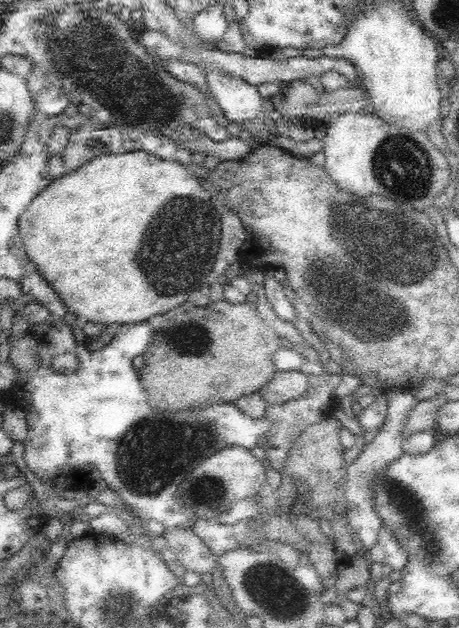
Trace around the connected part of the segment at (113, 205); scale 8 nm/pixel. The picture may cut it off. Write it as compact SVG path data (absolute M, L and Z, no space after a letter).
M128 151L128 153L99 155L73 171L68 171L62 177L52 179L52 183L45 187L32 199L28 209L19 218L19 236L24 245L25 253L40 272L44 280L56 291L56 294L68 307L68 311L75 313L81 322L90 323L140 323L148 321L156 315L163 316L175 308L180 308L184 301L189 302L200 287L213 278L213 266L216 251L219 251L220 217L216 213L214 203L210 201L210 191L202 189L204 179L200 173L190 171L188 166L176 161L160 159L146 151Z

